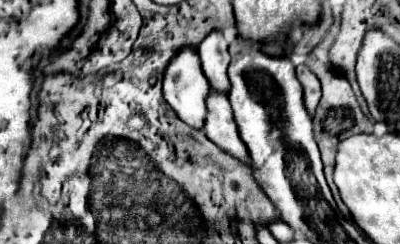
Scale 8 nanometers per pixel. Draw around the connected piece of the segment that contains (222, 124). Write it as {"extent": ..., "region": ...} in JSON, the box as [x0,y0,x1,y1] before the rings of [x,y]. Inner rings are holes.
{"extent":[204,91,250,163],"region":[[[210,91],[208,99],[206,99],[206,107],[208,107],[206,125],[204,125],[206,137],[210,141],[214,141],[220,149],[224,149],[226,153],[232,153],[234,157],[238,157],[244,163],[250,163],[246,145],[238,137],[238,127],[232,117],[228,95]]]}

